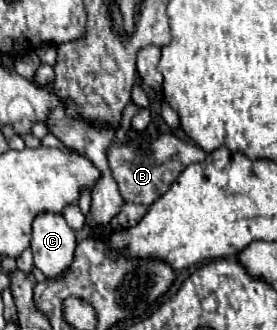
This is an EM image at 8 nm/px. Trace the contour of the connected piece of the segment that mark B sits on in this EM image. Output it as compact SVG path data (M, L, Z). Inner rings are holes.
M160 134L156 140L152 140L148 144L148 148L150 148L148 156L136 152L136 148L132 148L130 144L120 144L120 142L110 146L110 150L108 150L110 170L114 174L114 180L118 182L120 196L126 202L150 206L154 200L158 200L170 188L170 184L178 178L178 174L188 164L200 162L200 160L204 160L208 156L200 146L184 142L174 134Z

